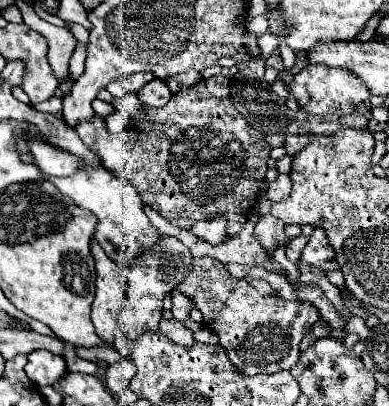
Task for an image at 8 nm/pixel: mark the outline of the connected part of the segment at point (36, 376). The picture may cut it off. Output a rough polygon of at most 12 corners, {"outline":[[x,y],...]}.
{"outline":[[32,351],[24,371],[44,387],[64,377],[66,361],[50,351]]}

